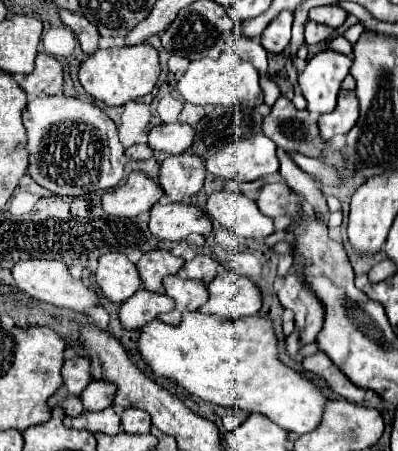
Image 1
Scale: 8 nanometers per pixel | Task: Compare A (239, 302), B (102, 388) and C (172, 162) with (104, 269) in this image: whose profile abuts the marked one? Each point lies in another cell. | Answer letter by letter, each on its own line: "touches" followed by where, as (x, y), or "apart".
A: apart
B: apart
C: apart

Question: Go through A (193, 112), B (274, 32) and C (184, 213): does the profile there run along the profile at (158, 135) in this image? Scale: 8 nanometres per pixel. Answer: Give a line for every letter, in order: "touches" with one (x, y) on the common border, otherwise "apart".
A: touches (186, 123)
B: apart
C: apart

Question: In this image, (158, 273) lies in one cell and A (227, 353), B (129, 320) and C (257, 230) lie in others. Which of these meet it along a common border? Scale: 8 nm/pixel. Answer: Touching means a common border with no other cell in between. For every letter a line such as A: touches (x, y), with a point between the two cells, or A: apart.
A: apart
B: touches (152, 290)
C: apart

